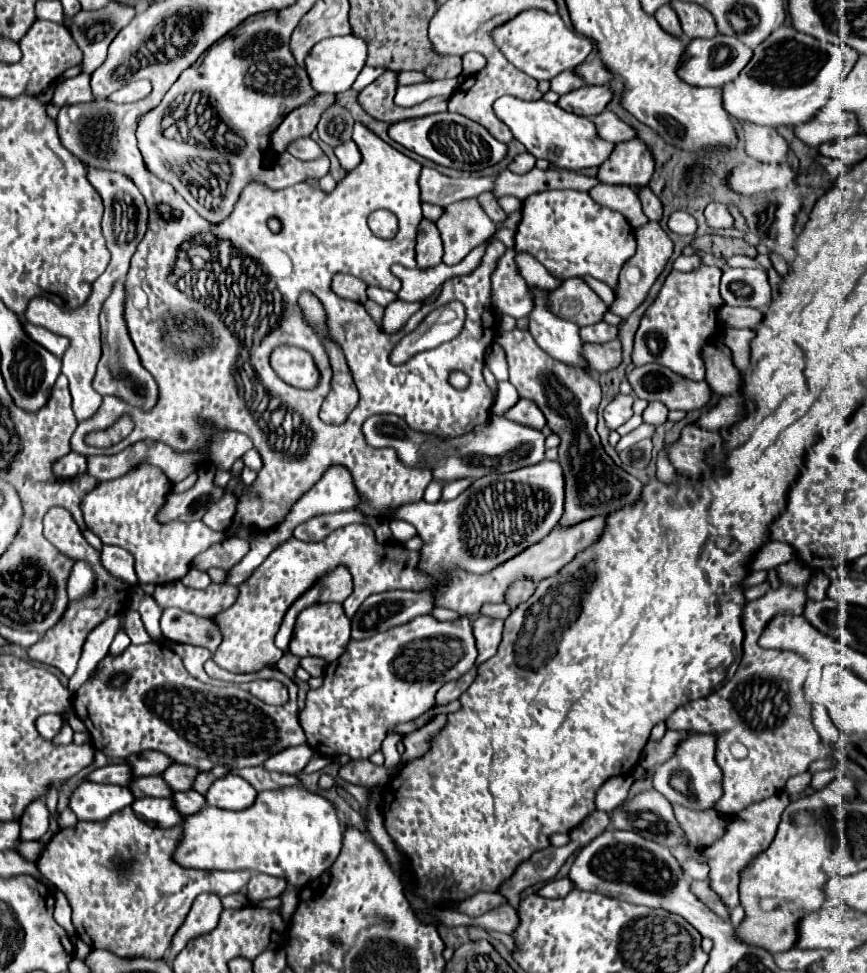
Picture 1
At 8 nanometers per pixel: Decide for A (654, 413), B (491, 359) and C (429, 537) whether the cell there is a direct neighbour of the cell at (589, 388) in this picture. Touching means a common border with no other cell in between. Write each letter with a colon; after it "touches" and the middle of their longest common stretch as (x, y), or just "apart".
A: apart
B: touches (505, 357)
C: touches (564, 491)

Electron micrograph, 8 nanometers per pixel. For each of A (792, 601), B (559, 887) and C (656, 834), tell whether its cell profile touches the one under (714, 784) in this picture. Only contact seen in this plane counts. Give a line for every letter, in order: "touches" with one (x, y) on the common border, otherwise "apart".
A: touches (715, 760)
B: apart
C: touches (662, 794)

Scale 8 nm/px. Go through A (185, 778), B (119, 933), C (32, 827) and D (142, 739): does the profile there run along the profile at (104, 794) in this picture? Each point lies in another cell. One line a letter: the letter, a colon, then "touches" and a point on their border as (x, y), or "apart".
A: apart
B: touches (104, 818)
C: apart
D: apart

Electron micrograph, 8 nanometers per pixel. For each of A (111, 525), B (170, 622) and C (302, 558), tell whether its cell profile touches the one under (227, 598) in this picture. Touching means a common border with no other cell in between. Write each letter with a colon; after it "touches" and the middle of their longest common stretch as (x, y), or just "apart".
A: touches (168, 582)
B: touches (186, 611)
C: touches (230, 606)

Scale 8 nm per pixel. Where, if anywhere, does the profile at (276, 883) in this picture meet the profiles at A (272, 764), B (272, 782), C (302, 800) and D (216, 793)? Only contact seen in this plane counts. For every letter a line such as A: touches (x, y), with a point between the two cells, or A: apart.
A: apart
B: apart
C: touches (272, 875)
D: apart

